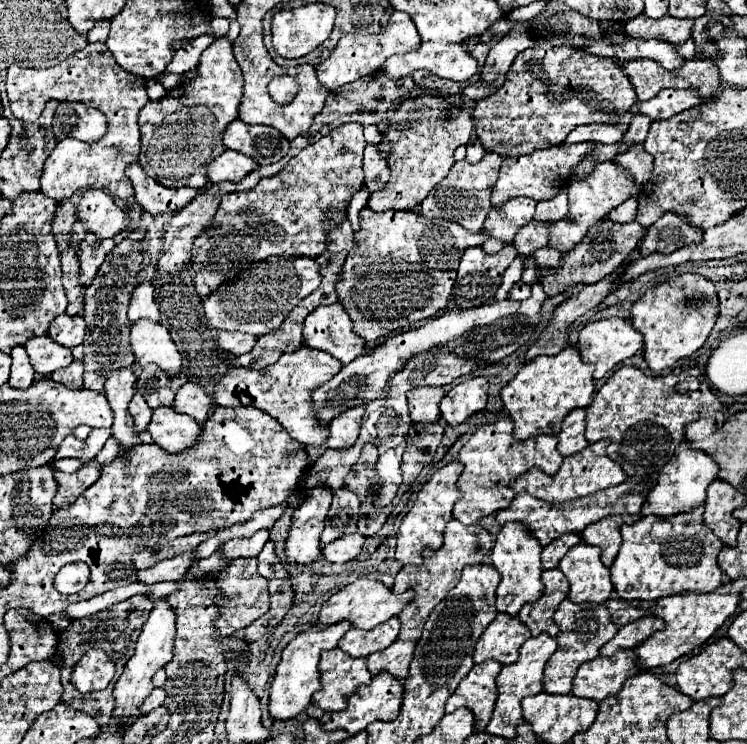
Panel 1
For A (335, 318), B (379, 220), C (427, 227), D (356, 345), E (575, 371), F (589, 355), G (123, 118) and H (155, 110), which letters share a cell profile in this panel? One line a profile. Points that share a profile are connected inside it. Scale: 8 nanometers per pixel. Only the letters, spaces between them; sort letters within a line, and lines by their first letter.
A D
B C
E
F
G
H

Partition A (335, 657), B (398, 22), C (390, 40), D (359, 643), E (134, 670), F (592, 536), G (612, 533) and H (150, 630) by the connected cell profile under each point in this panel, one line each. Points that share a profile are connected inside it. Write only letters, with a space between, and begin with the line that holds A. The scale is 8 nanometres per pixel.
A
B C
D
E H
F G

